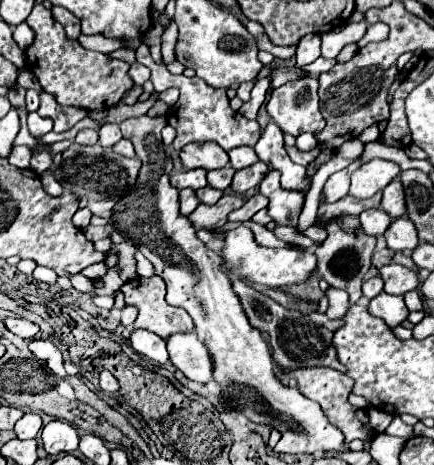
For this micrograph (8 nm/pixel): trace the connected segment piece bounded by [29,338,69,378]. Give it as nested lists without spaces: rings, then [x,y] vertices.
[[[35,338],[35,340],[29,342],[29,350],[31,350],[31,354],[35,358],[43,360],[47,364],[47,368],[51,372],[55,372],[57,376],[61,376],[61,378],[67,378],[69,376],[67,370],[65,370],[65,366],[63,366],[61,352],[57,350],[57,346],[51,340],[39,340],[39,338]]]

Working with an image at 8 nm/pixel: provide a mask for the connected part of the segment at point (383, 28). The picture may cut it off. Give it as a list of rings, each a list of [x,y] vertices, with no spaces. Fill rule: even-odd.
[[[383,22],[369,24],[369,28],[367,28],[365,36],[357,42],[357,46],[359,46],[359,48],[363,48],[363,46],[365,46],[365,44],[369,44],[369,42],[385,40],[385,38],[387,38],[387,34],[389,34],[389,26],[387,26],[387,24],[383,24]]]

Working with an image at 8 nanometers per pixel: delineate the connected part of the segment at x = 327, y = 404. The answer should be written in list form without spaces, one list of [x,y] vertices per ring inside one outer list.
[[[299,368],[299,370],[293,370],[289,374],[293,374],[297,378],[297,386],[299,386],[301,394],[311,398],[313,402],[317,402],[323,408],[325,416],[331,420],[331,424],[341,428],[341,432],[345,434],[345,444],[349,444],[351,440],[365,442],[373,436],[373,428],[369,426],[363,410],[349,404],[349,394],[351,394],[351,388],[355,382],[347,374],[331,370],[331,368]]]

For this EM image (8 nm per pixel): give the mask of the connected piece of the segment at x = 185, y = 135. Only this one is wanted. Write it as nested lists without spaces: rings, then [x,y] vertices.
[[[147,44],[139,46],[137,62],[145,64],[151,70],[151,82],[155,86],[155,92],[163,92],[163,90],[173,88],[173,86],[181,90],[181,96],[179,96],[177,104],[171,106],[169,112],[167,112],[169,124],[177,130],[177,138],[173,142],[173,150],[181,152],[183,146],[187,146],[191,142],[207,142],[207,140],[217,142],[223,150],[231,150],[231,148],[241,146],[241,144],[245,144],[245,146],[255,146],[257,144],[259,132],[261,132],[257,120],[249,120],[249,118],[241,116],[239,112],[231,110],[229,98],[227,98],[223,88],[211,88],[207,82],[199,80],[197,76],[195,78],[185,78],[183,74],[181,76],[171,74],[165,64],[157,64],[151,58]]]

